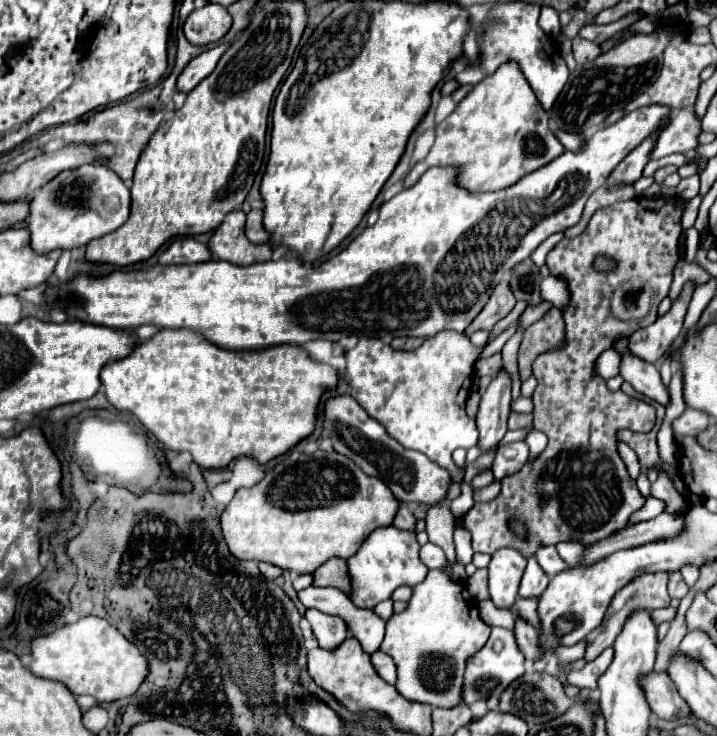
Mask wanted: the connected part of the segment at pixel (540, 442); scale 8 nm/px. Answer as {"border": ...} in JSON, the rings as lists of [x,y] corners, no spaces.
{"border":[[[531,429],[531,433],[527,435],[525,443],[531,447],[531,453],[529,453],[529,461],[531,461],[531,459],[537,459],[539,453],[545,449],[545,445],[547,445],[547,437],[545,437],[543,433]]]}

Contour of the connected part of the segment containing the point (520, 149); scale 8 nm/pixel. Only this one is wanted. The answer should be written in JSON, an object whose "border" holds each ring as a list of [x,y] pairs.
{"border":[[[505,63],[495,75],[477,83],[455,111],[437,125],[429,155],[415,163],[403,185],[415,185],[429,167],[453,167],[457,169],[457,183],[467,191],[497,191],[551,163],[563,151],[565,147],[549,129],[549,115],[535,99],[523,73],[515,63]]]}

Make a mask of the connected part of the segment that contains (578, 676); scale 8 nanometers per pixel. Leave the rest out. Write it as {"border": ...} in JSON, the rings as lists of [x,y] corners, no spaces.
{"border":[[[607,647],[595,661],[589,661],[581,671],[571,671],[567,675],[567,681],[571,685],[577,685],[579,689],[597,689],[597,679],[603,675],[603,671],[613,661],[613,647]]]}

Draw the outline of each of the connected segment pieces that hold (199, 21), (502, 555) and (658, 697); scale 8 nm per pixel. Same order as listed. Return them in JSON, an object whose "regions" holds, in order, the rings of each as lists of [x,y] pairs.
{"regions":[[[[209,3],[187,17],[183,33],[193,45],[209,45],[217,43],[231,29],[231,23],[233,19],[225,7]]],[[[511,547],[499,549],[491,555],[491,563],[487,571],[489,571],[489,593],[495,607],[511,609],[511,605],[517,599],[517,589],[525,565],[527,559]]],[[[651,671],[643,677],[639,677],[639,683],[643,687],[643,693],[647,695],[649,709],[659,719],[679,719],[679,717],[691,717],[691,711],[683,697],[679,697],[679,691],[675,689],[673,681],[667,673]]]]}

